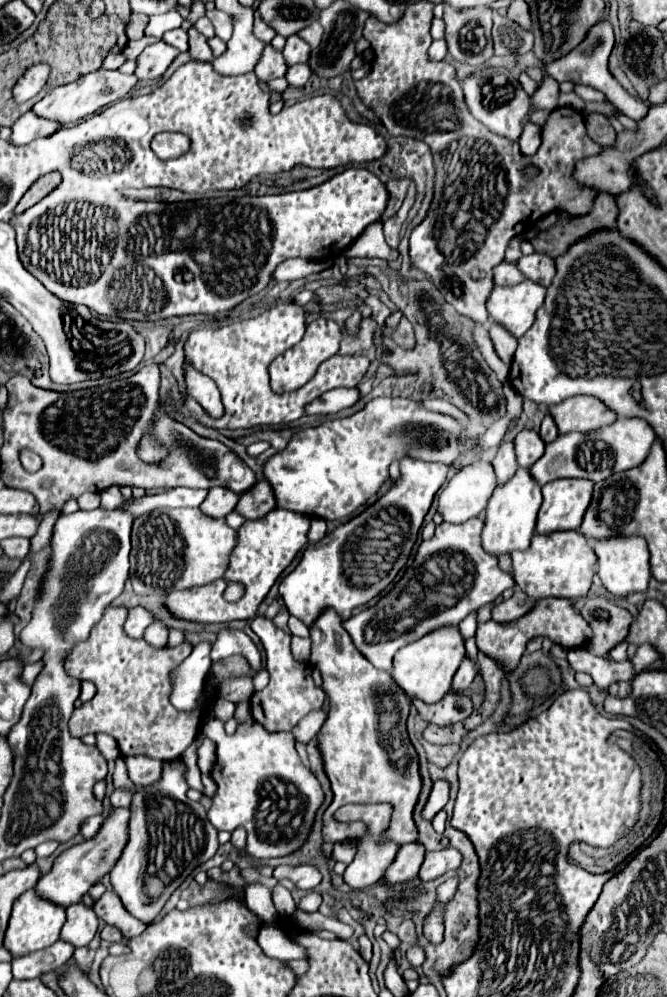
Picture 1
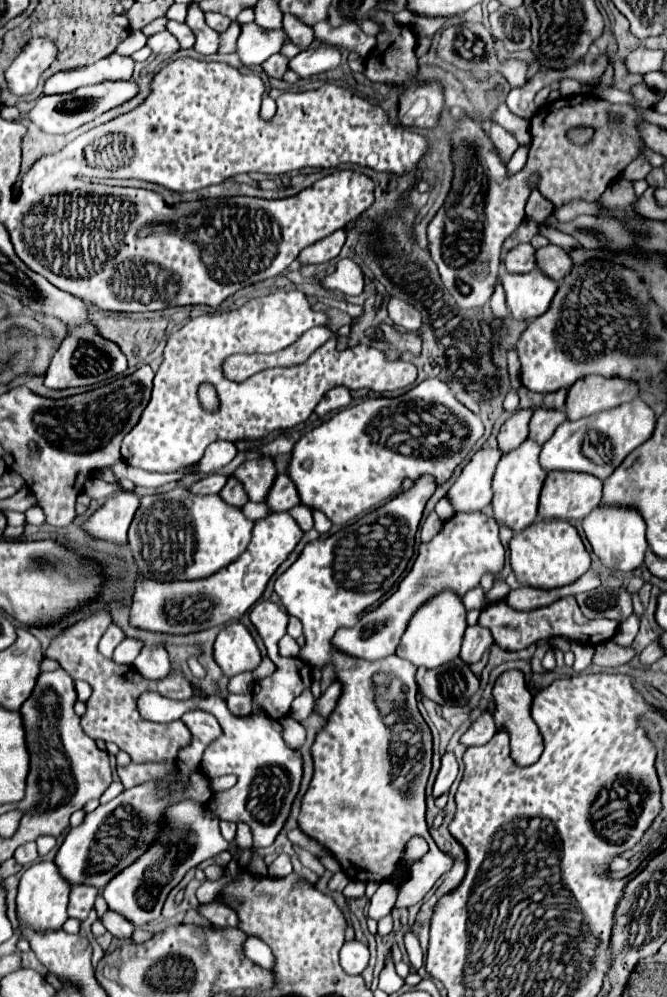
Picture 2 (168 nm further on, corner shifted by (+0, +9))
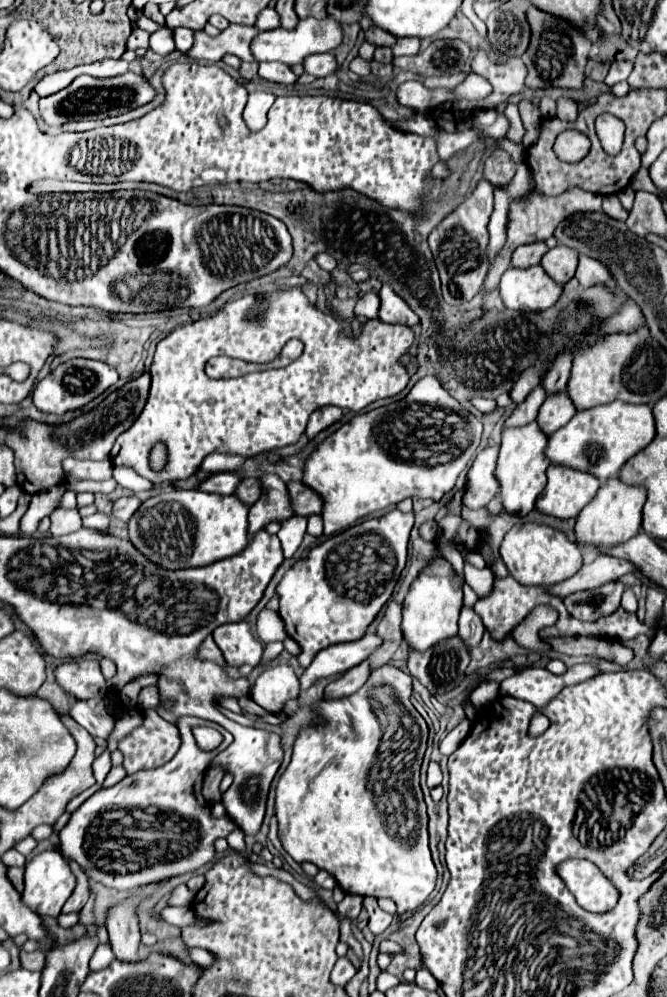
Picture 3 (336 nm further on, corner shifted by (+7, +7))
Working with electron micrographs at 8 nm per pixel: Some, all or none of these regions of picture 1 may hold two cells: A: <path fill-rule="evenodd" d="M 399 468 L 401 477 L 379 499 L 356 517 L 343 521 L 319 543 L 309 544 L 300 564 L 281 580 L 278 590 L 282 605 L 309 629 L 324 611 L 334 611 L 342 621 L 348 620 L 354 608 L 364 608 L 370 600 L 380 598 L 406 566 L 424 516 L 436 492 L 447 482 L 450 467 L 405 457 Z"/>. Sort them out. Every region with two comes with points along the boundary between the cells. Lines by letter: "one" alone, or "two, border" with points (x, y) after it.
A: one

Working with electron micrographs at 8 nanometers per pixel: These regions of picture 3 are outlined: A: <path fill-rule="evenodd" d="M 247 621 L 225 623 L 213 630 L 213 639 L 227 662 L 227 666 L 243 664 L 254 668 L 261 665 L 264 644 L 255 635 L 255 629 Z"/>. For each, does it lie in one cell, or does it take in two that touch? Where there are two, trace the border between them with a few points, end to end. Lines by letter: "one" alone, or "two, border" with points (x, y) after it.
A: one

